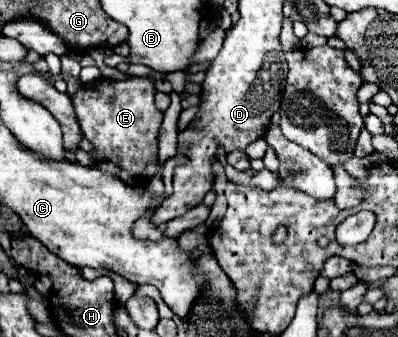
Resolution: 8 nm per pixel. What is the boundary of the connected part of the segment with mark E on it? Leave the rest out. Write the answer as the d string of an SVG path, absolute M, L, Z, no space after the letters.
M128 76L126 80L110 82L96 80L80 86L72 94L78 124L82 134L96 146L96 160L110 160L116 166L150 178L158 168L158 130L162 124L162 112L154 104L154 78L150 76Z

